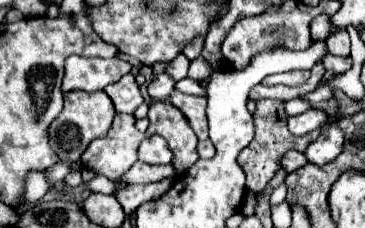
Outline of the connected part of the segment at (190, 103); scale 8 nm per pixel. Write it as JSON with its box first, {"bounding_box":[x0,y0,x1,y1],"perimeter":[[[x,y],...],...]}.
{"bounding_box":[170,90,208,140],"perimeter":[[[174,90],[170,94],[170,104],[174,104],[178,110],[182,110],[182,114],[190,122],[192,130],[196,132],[198,140],[206,140],[206,134],[208,134],[206,98],[204,96],[192,96],[192,94],[184,94],[180,90]]]}

